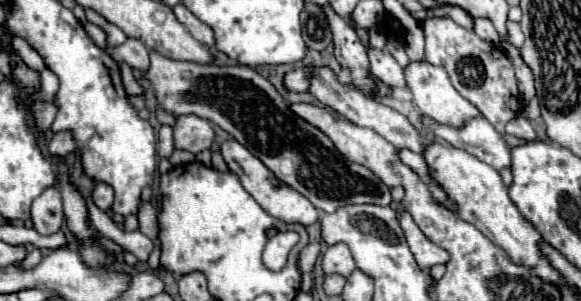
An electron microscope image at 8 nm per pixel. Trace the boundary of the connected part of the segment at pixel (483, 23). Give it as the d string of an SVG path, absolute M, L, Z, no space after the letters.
M475 17L475 19L473 19L473 31L485 41L493 44L499 42L499 35L491 21L488 19Z

